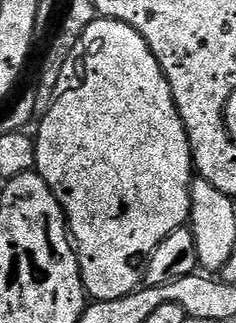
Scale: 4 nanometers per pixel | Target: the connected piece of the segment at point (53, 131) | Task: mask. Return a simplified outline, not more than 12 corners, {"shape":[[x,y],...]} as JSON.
{"shape":[[96,18],[34,131],[84,290],[114,301],[192,213],[150,45]]}

